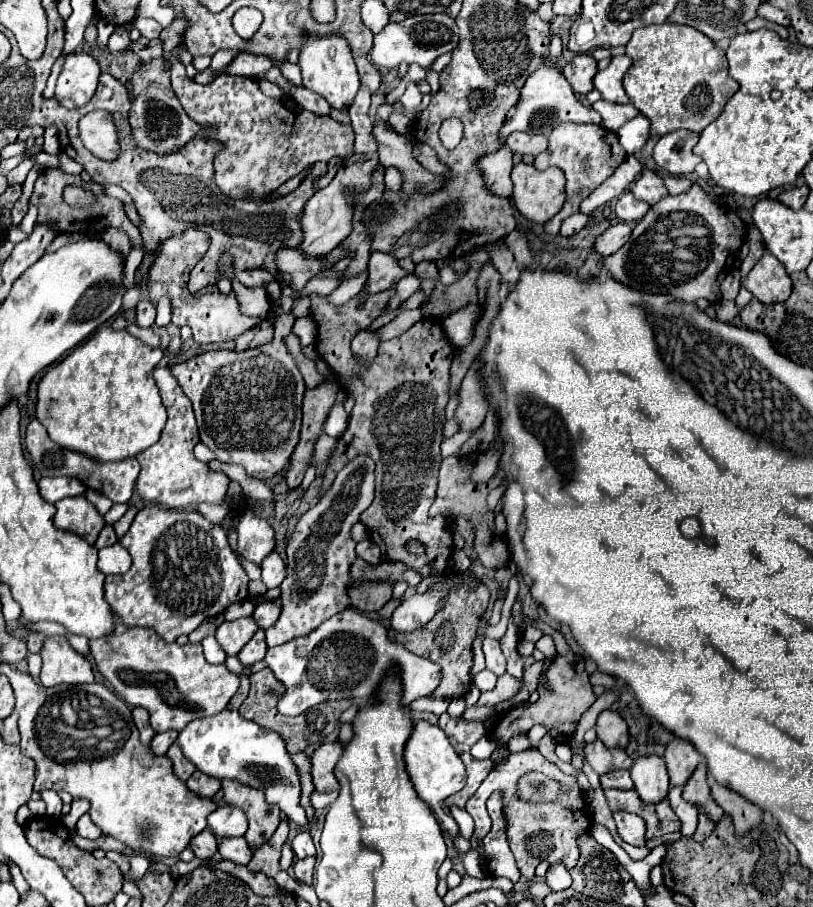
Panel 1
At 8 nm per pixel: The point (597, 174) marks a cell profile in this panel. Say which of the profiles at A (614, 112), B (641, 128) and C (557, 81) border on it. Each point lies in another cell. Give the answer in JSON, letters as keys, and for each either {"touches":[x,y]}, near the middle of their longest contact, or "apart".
{"A":{"touches":[608,129]},"B":{"touches":[620,143]},"C":{"touches":[575,122]}}

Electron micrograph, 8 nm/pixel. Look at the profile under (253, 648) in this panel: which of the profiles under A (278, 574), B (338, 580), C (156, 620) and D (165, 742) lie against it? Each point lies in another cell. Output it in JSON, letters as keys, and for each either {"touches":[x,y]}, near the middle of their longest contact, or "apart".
{"A":"apart","B":{"touches":[265,638]},"C":"apart","D":"apart"}

